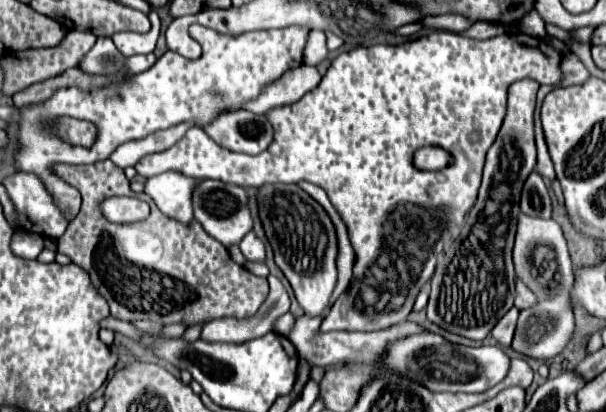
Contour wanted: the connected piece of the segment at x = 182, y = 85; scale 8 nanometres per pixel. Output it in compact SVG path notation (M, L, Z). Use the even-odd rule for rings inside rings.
M200 24L192 26L190 32L192 32L192 38L196 38L202 44L202 56L194 62L168 50L164 56L160 56L156 60L156 64L152 68L148 68L142 74L136 74L130 84L116 84L116 86L108 86L108 88L94 90L94 92L82 92L80 88L62 88L44 104L30 106L28 110L22 108L22 120L20 120L20 132L18 132L22 150L16 154L18 170L38 174L44 180L46 188L56 196L56 202L60 204L60 208L68 210L68 214L74 218L81 208L81 194L75 187L70 186L68 182L64 182L60 176L56 176L52 172L52 164L94 164L94 162L106 160L112 154L112 150L116 150L116 146L120 146L128 140L138 140L138 138L148 136L150 132L164 130L164 128L170 128L170 126L176 126L182 122L194 122L196 126L204 128L204 126L208 126L208 122L214 122L216 116L220 116L222 112L240 110L244 106L244 102L258 98L260 92L264 90L264 86L276 82L278 78L282 78L284 72L298 68L302 64L304 46L306 46L308 34L310 34L310 30L304 26L288 26L288 28L256 30L256 32L244 32L238 36L230 36L230 34L216 32L212 28L204 28ZM62 116L94 122L98 126L96 144L90 150L88 148L70 150L68 142L64 142L60 136L52 136L52 120L58 120Z

